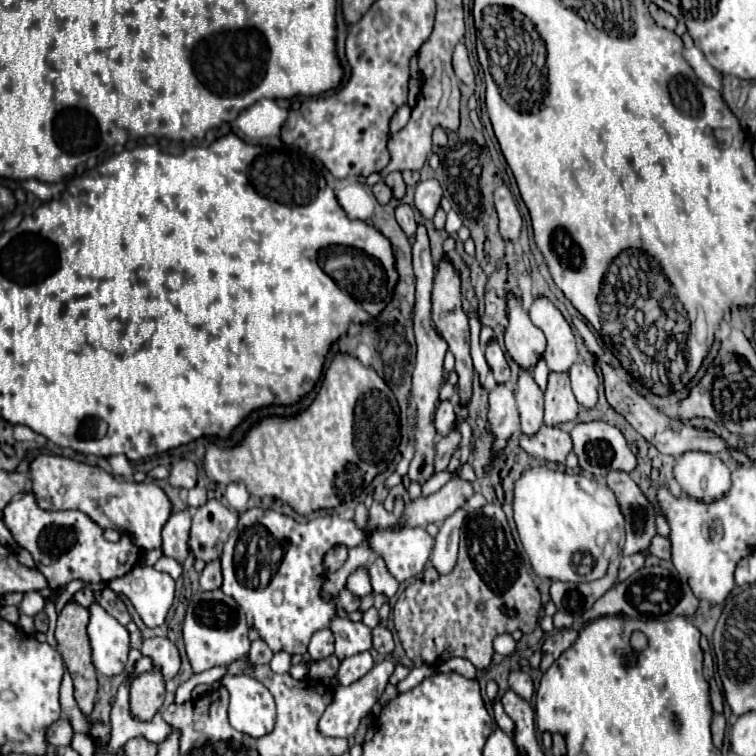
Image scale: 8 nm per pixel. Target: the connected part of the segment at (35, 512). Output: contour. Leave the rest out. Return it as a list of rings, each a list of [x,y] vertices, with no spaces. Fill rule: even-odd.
[[[32,492],[18,502],[12,500],[12,504],[4,508],[2,520],[16,542],[32,554],[36,568],[46,576],[52,590],[64,588],[70,580],[82,580],[84,584],[110,582],[126,576],[140,562],[140,548],[132,544],[130,536],[122,534],[118,542],[108,542],[104,538],[104,530],[84,512],[42,510]]]

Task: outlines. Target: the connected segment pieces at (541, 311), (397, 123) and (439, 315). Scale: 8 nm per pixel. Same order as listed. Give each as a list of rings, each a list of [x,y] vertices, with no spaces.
[[[546,296],[534,298],[530,306],[530,318],[548,340],[544,352],[548,368],[554,372],[568,372],[568,368],[578,360],[576,336],[570,322]]]
[[[404,106],[404,108],[400,108],[400,110],[396,112],[396,116],[392,118],[392,124],[390,124],[392,134],[398,132],[398,130],[402,130],[402,128],[408,124],[408,120],[410,120],[410,108]]]
[[[444,258],[440,262],[440,268],[436,272],[436,280],[434,280],[434,290],[432,290],[432,322],[434,326],[440,330],[442,338],[448,342],[448,348],[452,350],[454,358],[456,358],[456,372],[460,376],[458,386],[460,386],[460,398],[462,404],[466,404],[472,396],[472,358],[470,358],[470,326],[468,326],[468,316],[462,310],[460,304],[462,296],[460,296],[460,278],[454,270],[454,266]]]

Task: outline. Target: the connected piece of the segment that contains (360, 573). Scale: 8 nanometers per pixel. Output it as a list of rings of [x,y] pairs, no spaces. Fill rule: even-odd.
[[[366,566],[356,568],[356,570],[348,576],[346,588],[348,588],[354,596],[358,596],[358,598],[364,598],[366,594],[372,594],[372,584],[370,584],[370,576],[368,576],[368,568],[366,568]]]

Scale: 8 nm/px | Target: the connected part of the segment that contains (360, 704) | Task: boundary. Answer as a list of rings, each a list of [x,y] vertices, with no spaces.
[[[382,660],[380,664],[374,664],[374,668],[364,678],[360,678],[358,682],[354,682],[350,686],[336,686],[332,702],[330,702],[330,706],[326,708],[326,712],[322,714],[322,718],[318,722],[320,732],[324,736],[330,736],[330,738],[350,738],[350,736],[354,736],[360,720],[372,710],[372,706],[382,696],[392,672],[394,672],[394,662]]]

